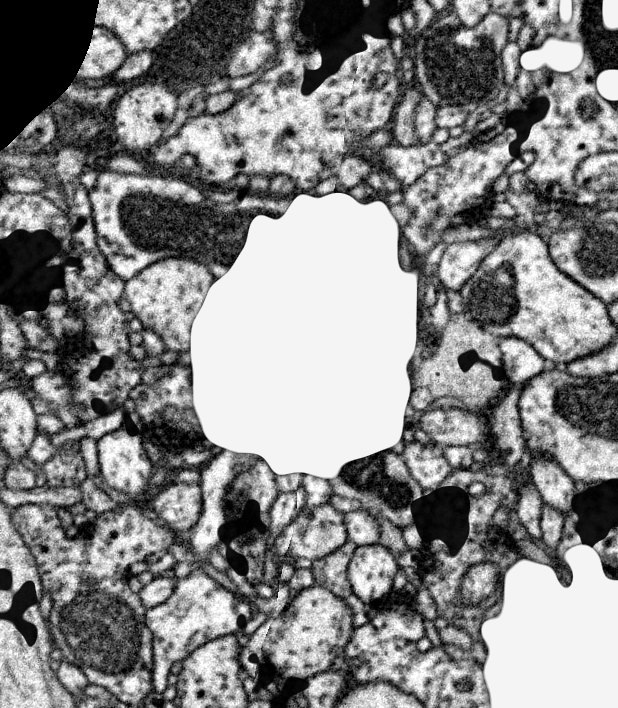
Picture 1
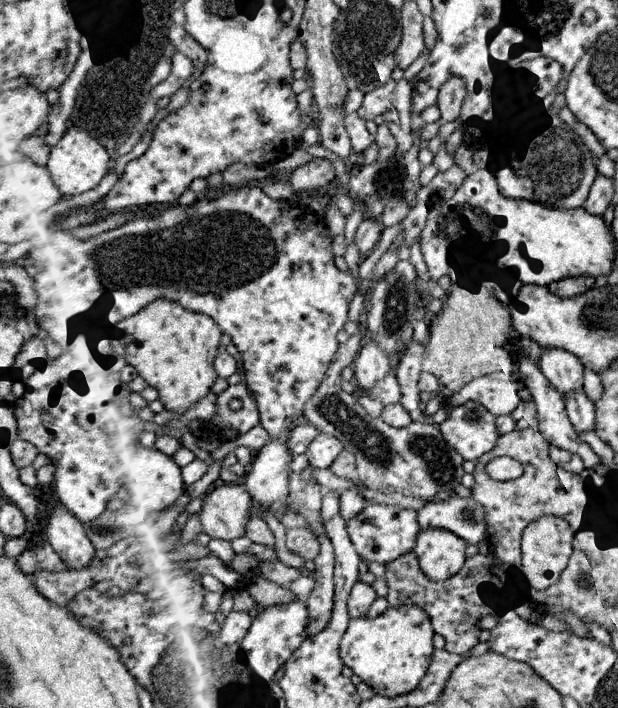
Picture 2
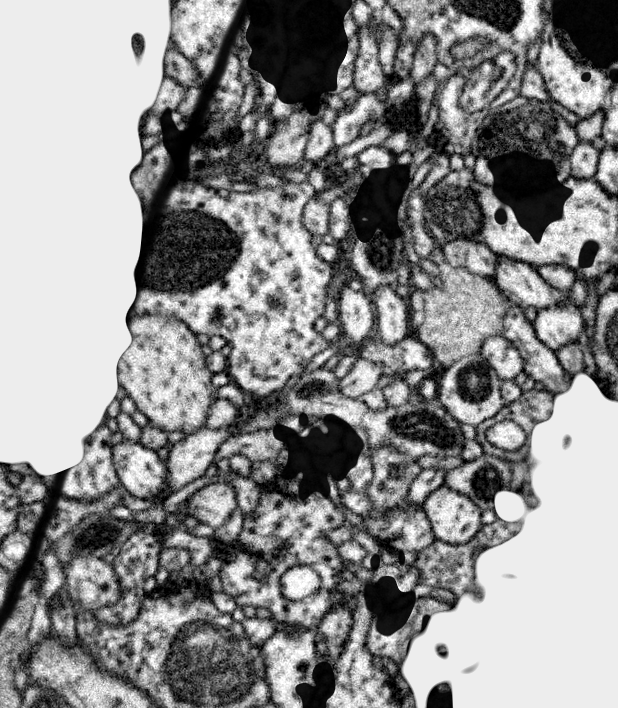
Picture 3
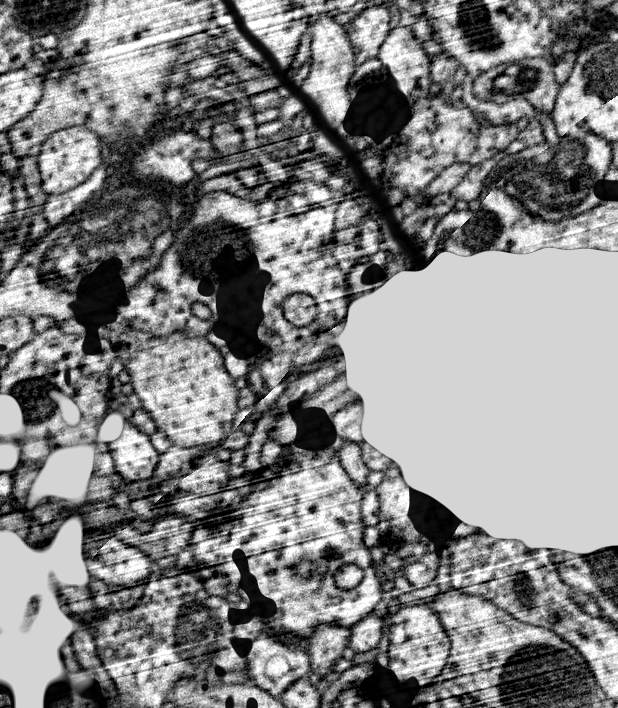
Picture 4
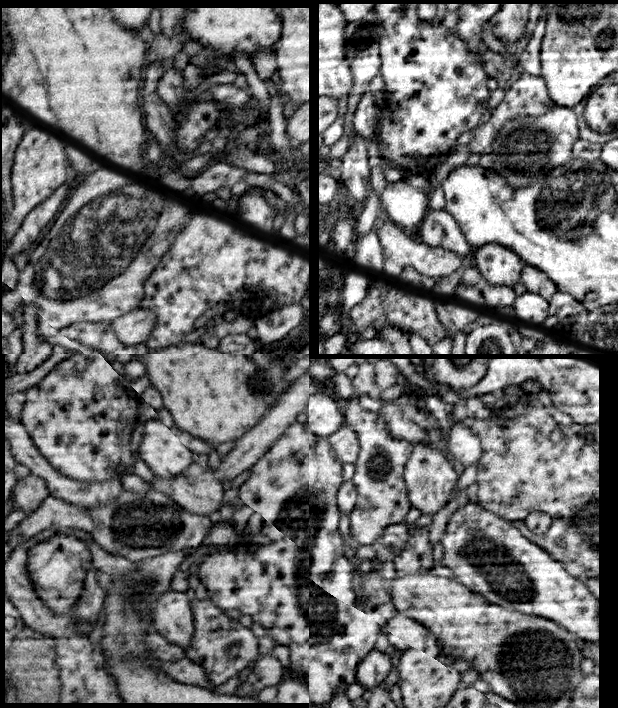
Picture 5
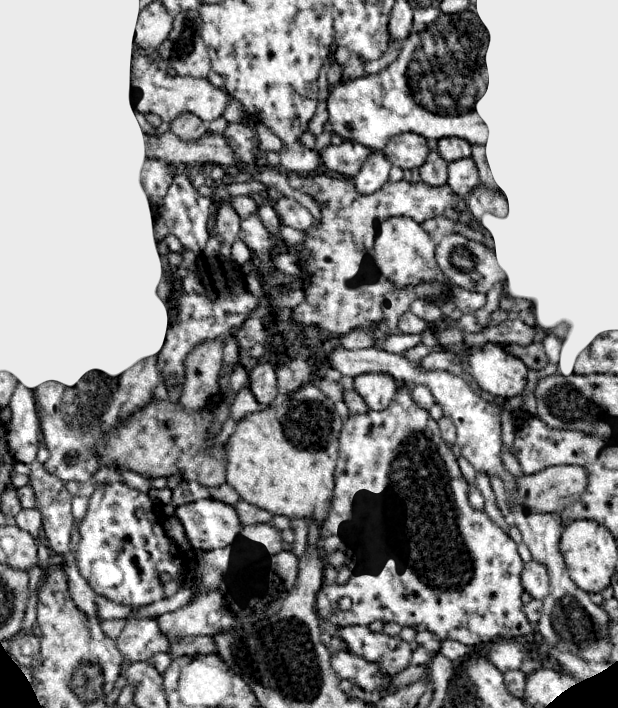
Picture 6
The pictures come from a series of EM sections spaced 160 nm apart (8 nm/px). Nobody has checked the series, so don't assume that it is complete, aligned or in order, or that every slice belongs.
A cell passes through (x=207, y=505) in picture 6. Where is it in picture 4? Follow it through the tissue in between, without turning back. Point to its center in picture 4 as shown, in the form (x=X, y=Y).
(x=136, y=458)

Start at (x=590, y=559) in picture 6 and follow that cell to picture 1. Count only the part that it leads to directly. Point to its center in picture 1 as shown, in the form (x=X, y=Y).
(x=302, y=636)

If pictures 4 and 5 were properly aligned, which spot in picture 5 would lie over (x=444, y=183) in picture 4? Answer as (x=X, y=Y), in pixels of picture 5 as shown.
(x=440, y=144)

